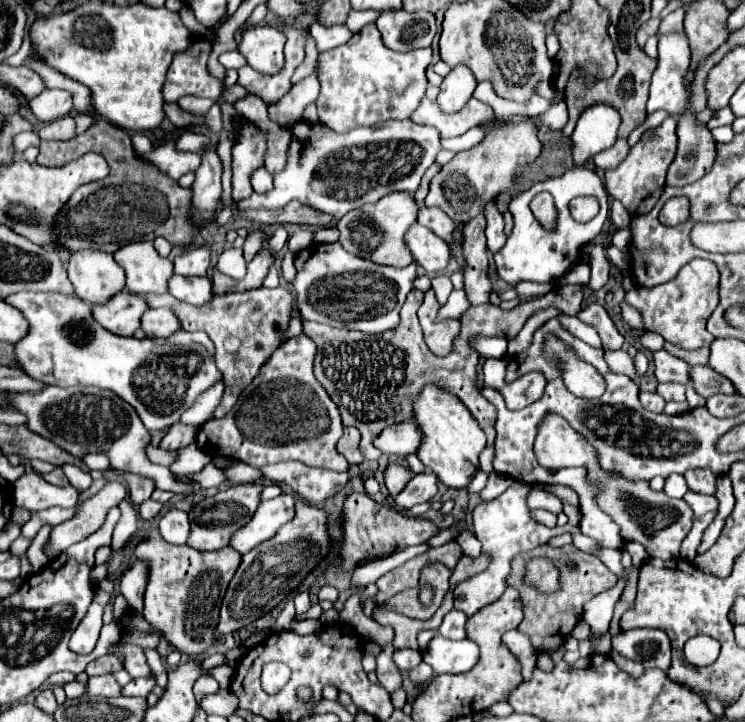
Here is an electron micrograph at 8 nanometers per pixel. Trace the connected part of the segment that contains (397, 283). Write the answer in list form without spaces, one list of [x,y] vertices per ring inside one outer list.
[[[340,243],[314,245],[316,247],[306,247],[296,255],[298,273],[292,285],[302,321],[318,321],[364,333],[380,333],[398,325],[398,313],[416,277],[416,263],[404,269],[384,267],[346,253]]]

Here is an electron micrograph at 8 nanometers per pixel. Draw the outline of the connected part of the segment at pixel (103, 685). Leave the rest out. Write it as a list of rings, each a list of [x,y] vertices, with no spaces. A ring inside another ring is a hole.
[[[100,675],[100,677],[88,679],[88,693],[102,695],[102,697],[116,697],[116,695],[122,695],[122,687],[114,679],[114,675]]]

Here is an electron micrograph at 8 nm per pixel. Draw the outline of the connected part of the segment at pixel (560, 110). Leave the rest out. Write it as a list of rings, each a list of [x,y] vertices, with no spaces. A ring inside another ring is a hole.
[[[560,101],[560,103],[552,105],[546,113],[538,115],[538,117],[524,117],[524,115],[512,117],[512,121],[524,121],[524,119],[534,121],[534,123],[536,123],[536,121],[542,121],[544,125],[548,125],[548,127],[552,127],[552,129],[562,129],[562,127],[566,125],[566,121],[568,121],[568,109],[566,109],[566,103]]]

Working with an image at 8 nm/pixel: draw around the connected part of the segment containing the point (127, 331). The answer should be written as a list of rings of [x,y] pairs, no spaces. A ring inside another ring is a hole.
[[[120,291],[108,303],[92,305],[92,319],[116,335],[134,335],[144,311],[146,303],[140,297]]]

